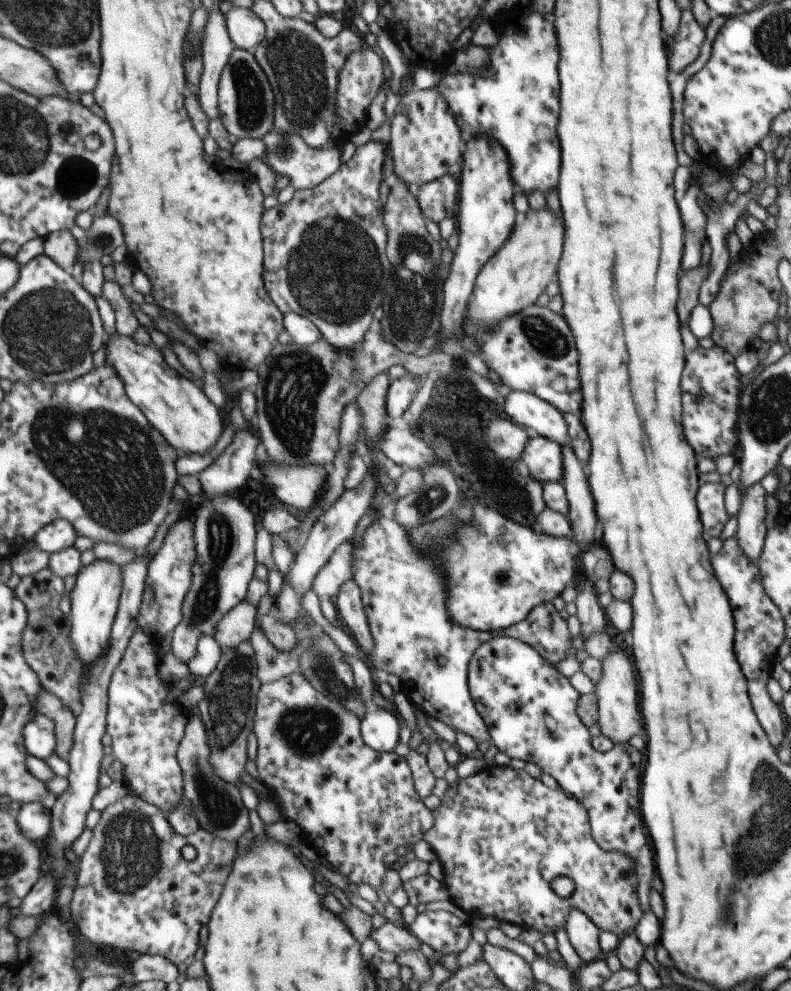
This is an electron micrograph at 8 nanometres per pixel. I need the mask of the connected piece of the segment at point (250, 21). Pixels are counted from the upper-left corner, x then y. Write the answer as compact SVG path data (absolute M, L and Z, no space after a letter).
M235 6L225 12L229 34L238 49L255 52L267 38L267 26L251 8Z

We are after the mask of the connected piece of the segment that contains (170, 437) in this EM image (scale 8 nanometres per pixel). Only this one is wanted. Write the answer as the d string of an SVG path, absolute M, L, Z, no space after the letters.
M118 332L111 335L106 349L106 362L117 368L131 402L158 428L167 442L177 449L180 457L204 455L215 446L225 429L220 410L209 401L201 387L197 387L187 376L179 374L166 362L161 349L154 345L137 344L132 337L121 336Z

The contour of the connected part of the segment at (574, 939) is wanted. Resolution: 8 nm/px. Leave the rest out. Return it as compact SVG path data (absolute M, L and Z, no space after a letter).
M571 908L567 912L563 926L569 944L582 964L595 960L599 954L599 930L593 922L581 910Z

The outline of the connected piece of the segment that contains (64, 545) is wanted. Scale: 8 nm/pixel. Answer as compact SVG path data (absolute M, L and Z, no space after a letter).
M60 519L39 530L39 533L34 537L33 544L35 549L39 548L39 550L53 555L73 547L77 537L79 534L77 534L75 526L67 519Z

